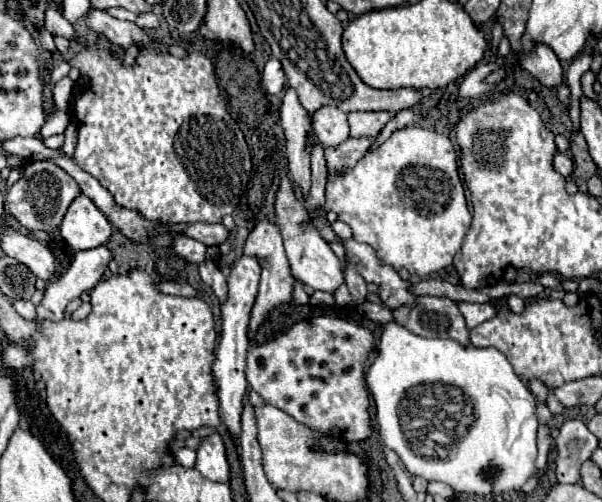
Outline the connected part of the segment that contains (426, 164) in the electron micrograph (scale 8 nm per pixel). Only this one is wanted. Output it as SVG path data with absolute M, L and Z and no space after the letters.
M403 128L391 134L387 142L367 152L357 166L343 168L337 174L327 174L325 206L335 212L341 222L349 224L357 242L369 244L379 262L395 270L409 270L411 276L425 278L453 264L453 256L461 250L463 238L471 226L471 214L465 202L465 190L457 174L457 154L451 140L429 128Z

